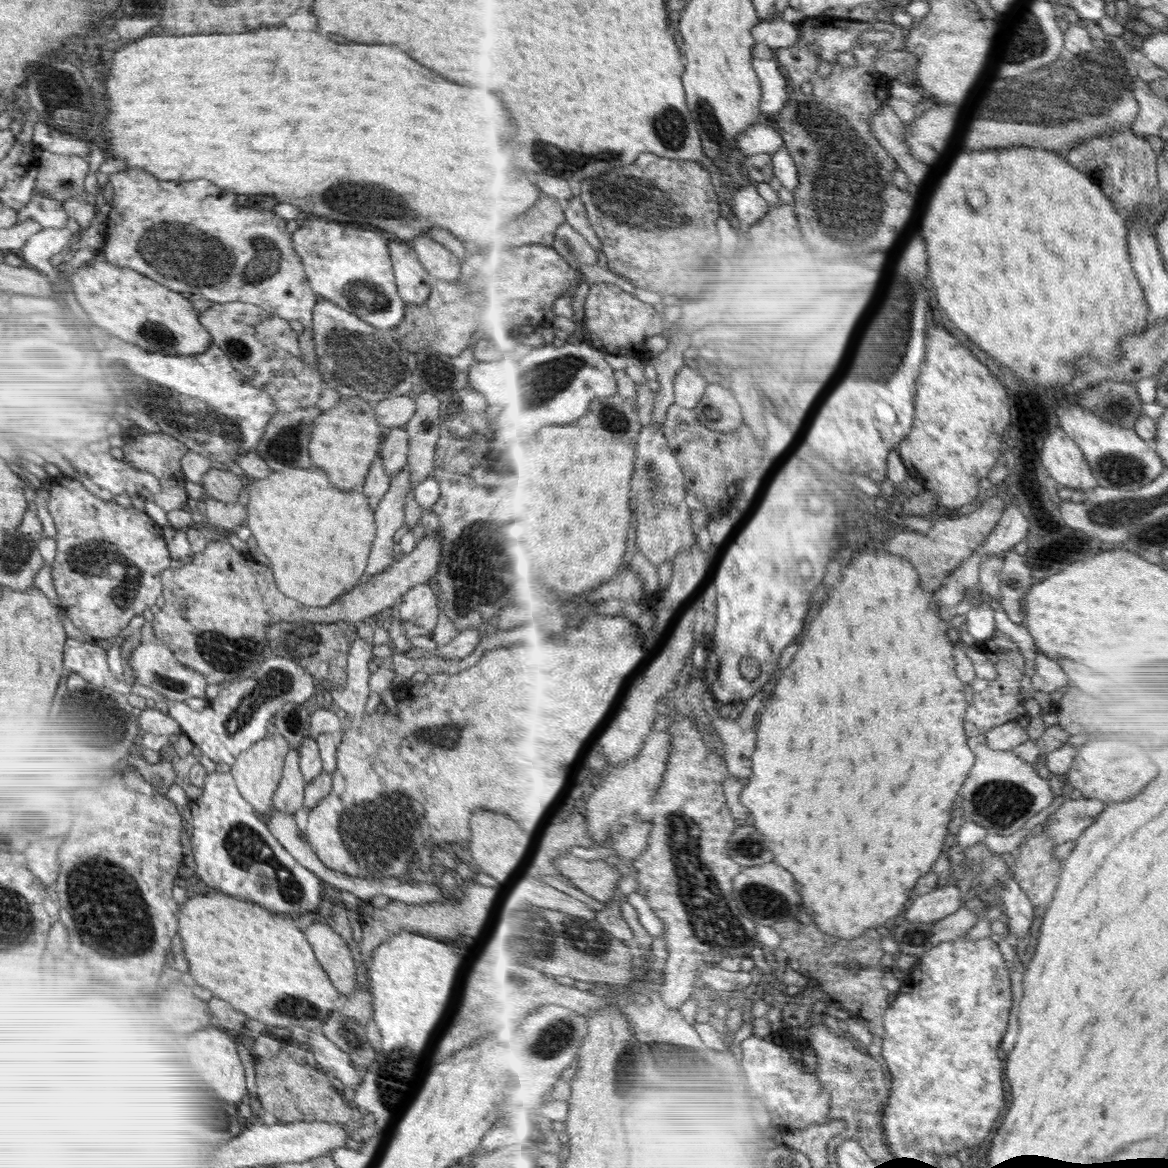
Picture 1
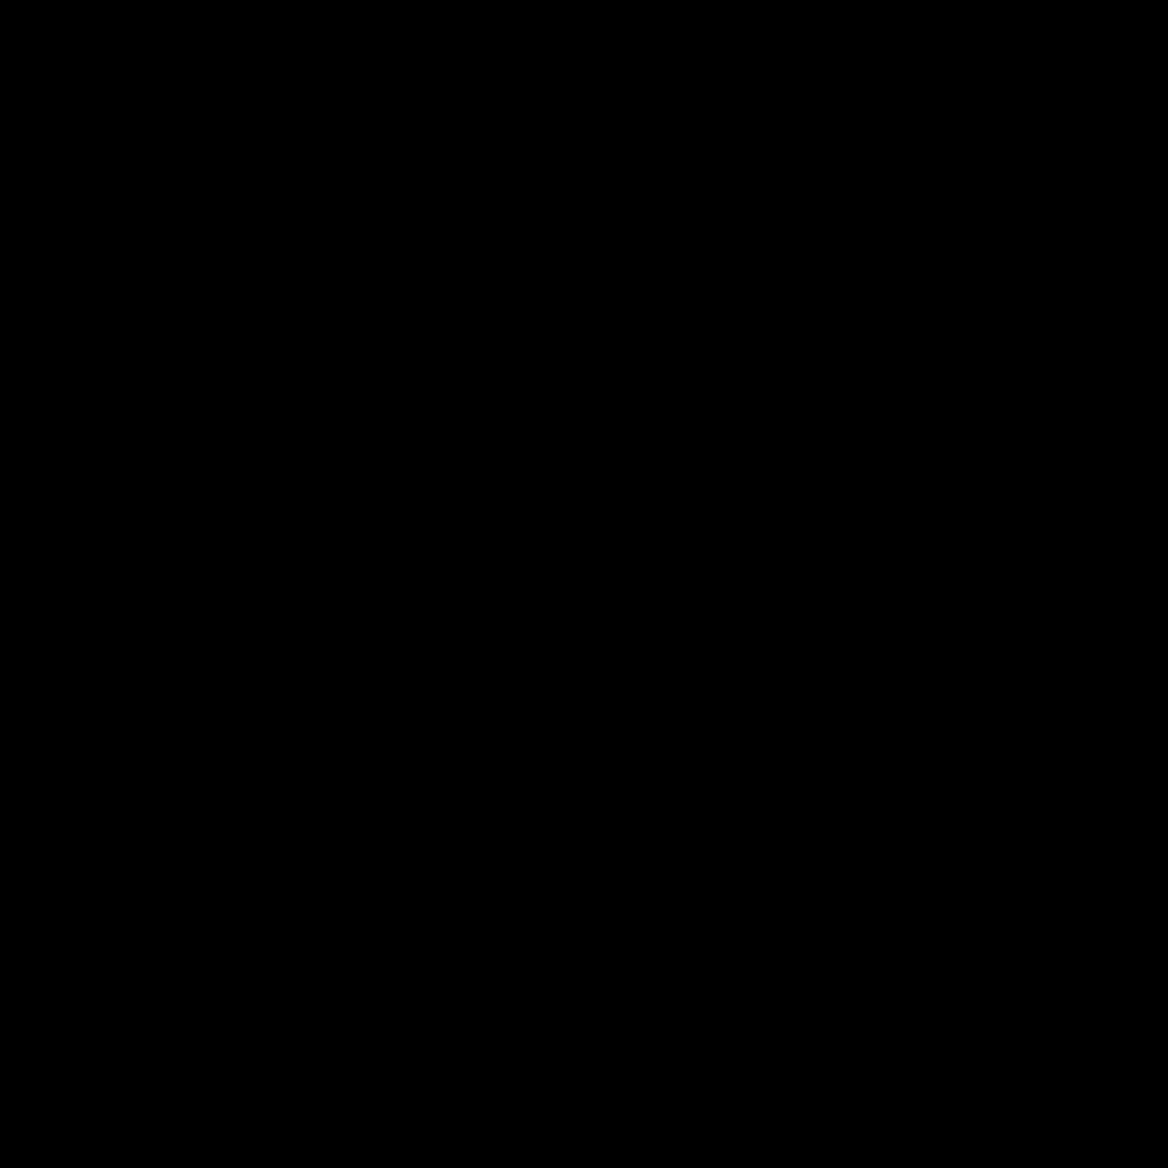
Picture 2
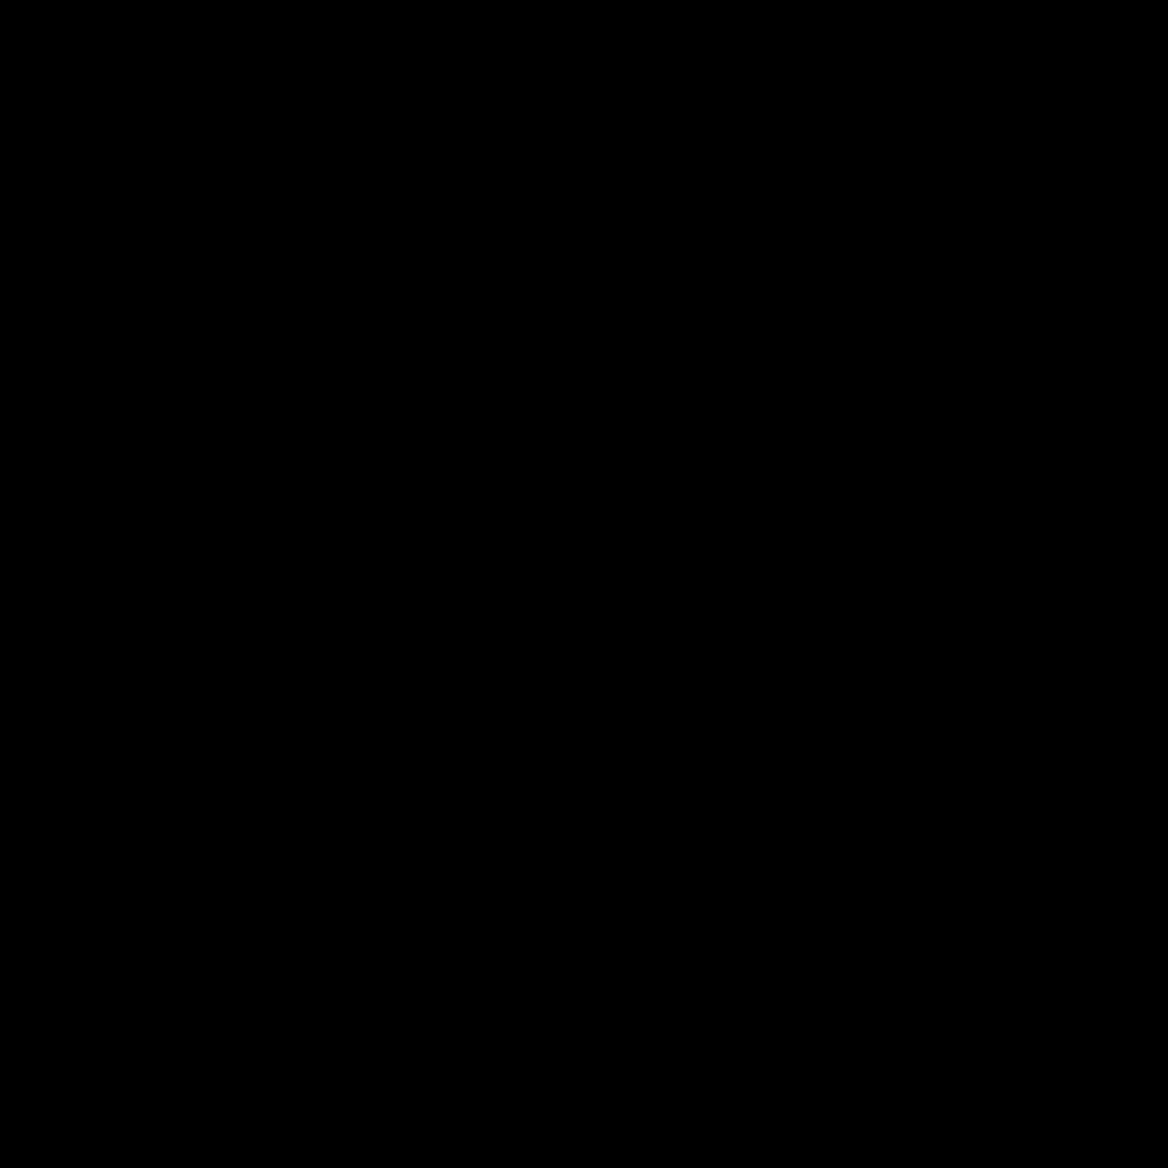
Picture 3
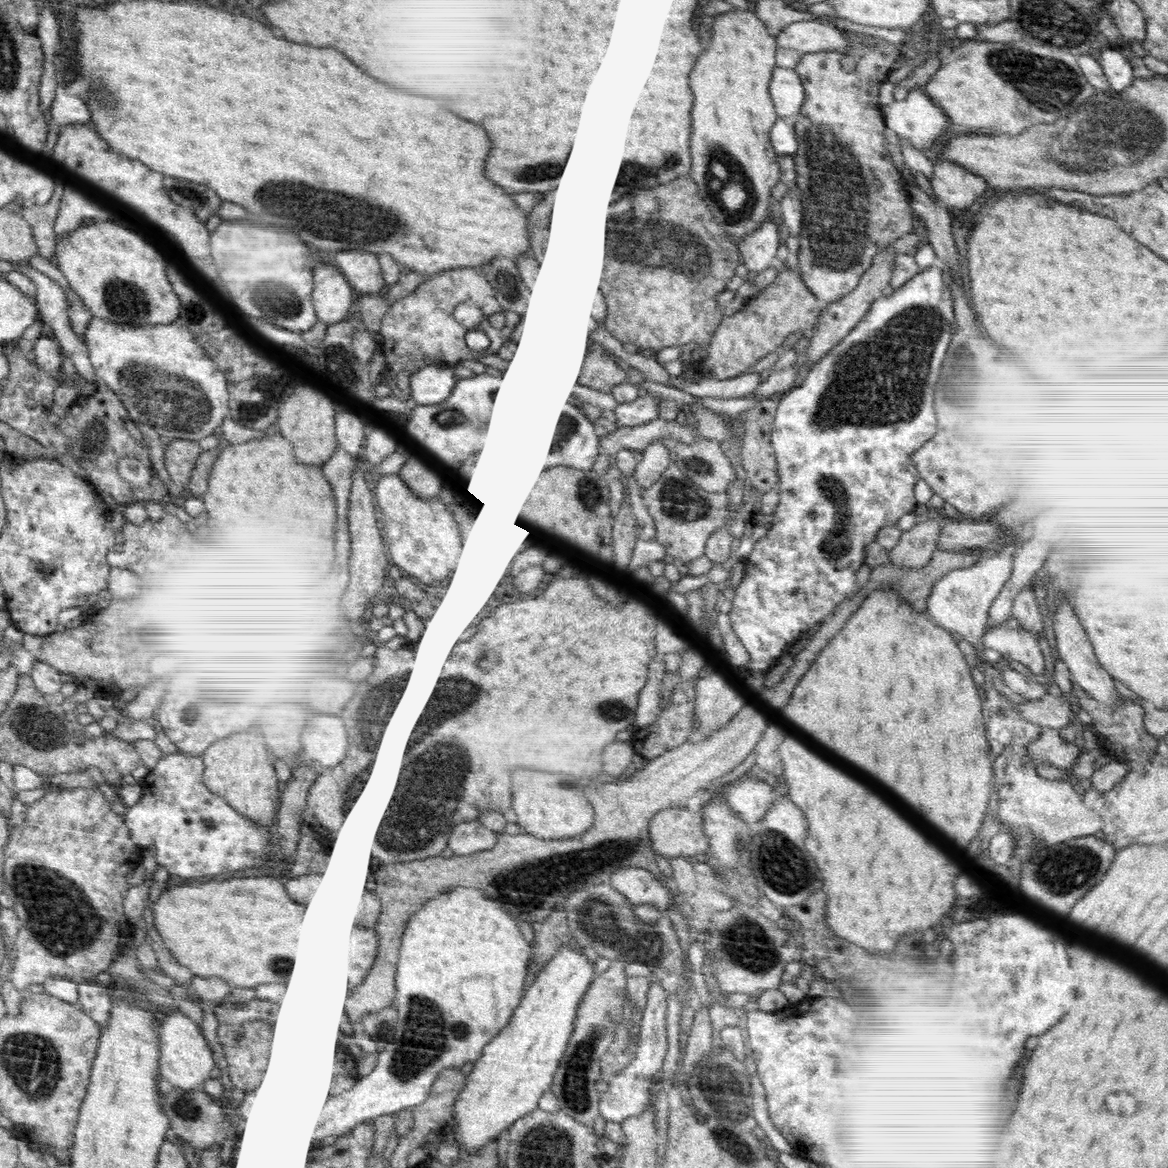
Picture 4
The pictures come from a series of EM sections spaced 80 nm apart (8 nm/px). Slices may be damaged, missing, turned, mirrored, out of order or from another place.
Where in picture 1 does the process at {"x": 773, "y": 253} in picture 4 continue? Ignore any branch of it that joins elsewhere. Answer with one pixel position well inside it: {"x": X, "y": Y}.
{"x": 750, "y": 205}

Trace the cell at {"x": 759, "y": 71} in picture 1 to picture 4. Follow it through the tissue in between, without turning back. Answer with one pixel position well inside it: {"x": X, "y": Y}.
{"x": 787, "y": 89}

